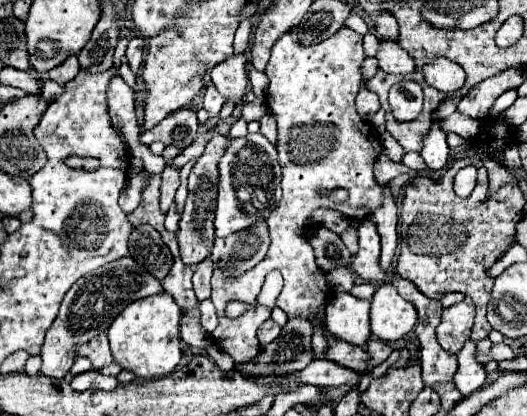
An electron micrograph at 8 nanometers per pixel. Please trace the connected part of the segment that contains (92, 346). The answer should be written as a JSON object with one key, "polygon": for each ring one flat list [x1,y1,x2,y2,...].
{"polygon":[[100,333,98,337,94,337,92,341,84,343,78,347,76,355,80,357,88,357,92,361,92,369,100,371,102,367,114,363,114,357,110,353,110,347,108,347,108,339,106,339,106,333]]}

